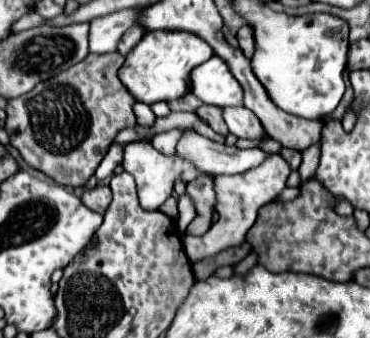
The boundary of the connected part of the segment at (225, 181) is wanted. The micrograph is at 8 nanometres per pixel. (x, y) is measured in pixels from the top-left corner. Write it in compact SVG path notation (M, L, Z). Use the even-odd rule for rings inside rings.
M271 153L259 167L251 169L251 175L219 175L215 177L215 193L217 193L217 213L219 213L218 221L207 232L207 245L205 241L197 241L197 245L193 247L185 247L185 253L189 257L191 263L205 259L205 257L213 257L219 251L227 249L227 247L237 247L245 241L247 231L253 227L255 219L257 219L257 211L259 207L263 207L265 203L271 203L273 199L279 197L279 193L287 187L287 179L291 175L291 165L287 161L283 161L281 155Z

